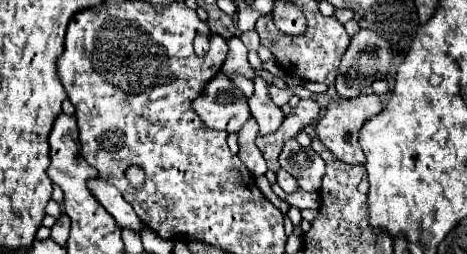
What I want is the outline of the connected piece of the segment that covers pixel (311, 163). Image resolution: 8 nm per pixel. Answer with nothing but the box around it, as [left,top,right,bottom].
[279,139,325,191]

